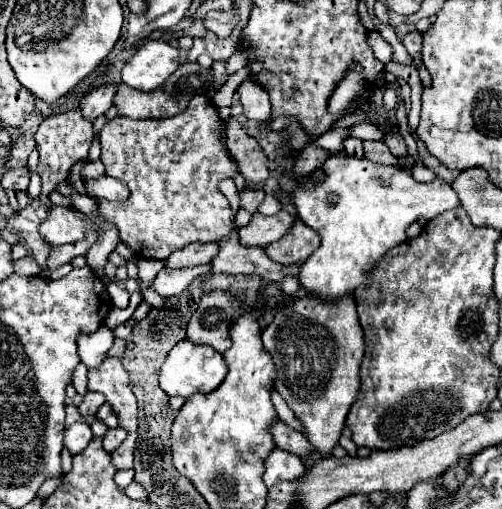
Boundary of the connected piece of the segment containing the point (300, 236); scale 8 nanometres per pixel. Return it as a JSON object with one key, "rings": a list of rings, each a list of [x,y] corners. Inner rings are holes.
{"rings":[[[296,218],[290,230],[280,240],[264,246],[264,252],[274,262],[290,266],[290,264],[304,262],[304,258],[308,258],[308,254],[312,254],[316,246],[320,246],[318,242],[320,242],[320,236],[312,228],[304,226],[300,218]]]}

